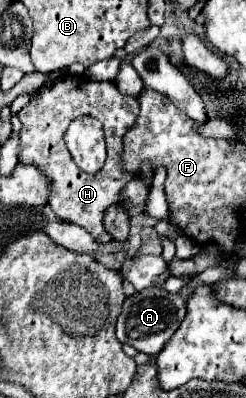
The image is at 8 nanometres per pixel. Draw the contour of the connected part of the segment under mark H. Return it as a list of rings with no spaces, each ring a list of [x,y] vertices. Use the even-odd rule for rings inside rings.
[[[67,74],[61,80],[53,82],[51,86],[31,94],[29,104],[23,106],[17,116],[23,124],[19,132],[17,160],[23,164],[39,166],[45,172],[45,178],[51,182],[47,200],[53,212],[57,214],[57,218],[67,218],[69,222],[83,226],[99,242],[109,242],[111,234],[103,226],[103,214],[111,204],[117,204],[121,200],[121,192],[125,184],[133,178],[133,174],[123,168],[119,156],[123,154],[123,136],[139,116],[137,98],[121,94],[113,82],[93,82],[85,74],[83,76]],[[79,114],[87,114],[101,120],[105,128],[107,162],[97,174],[87,174],[79,170],[63,140],[67,126]]]

